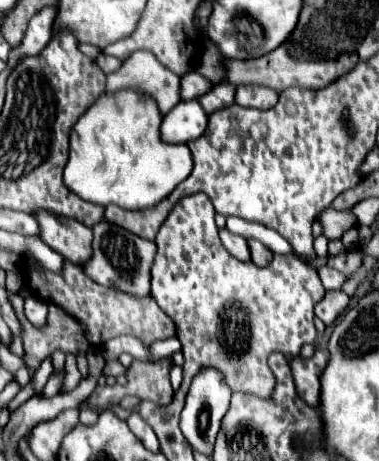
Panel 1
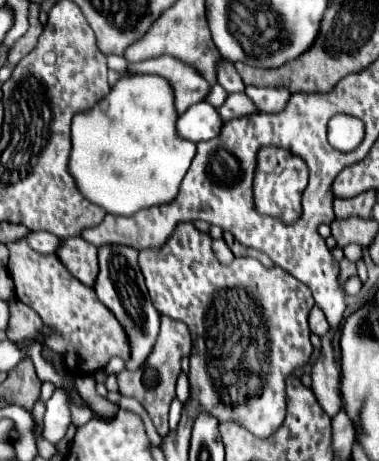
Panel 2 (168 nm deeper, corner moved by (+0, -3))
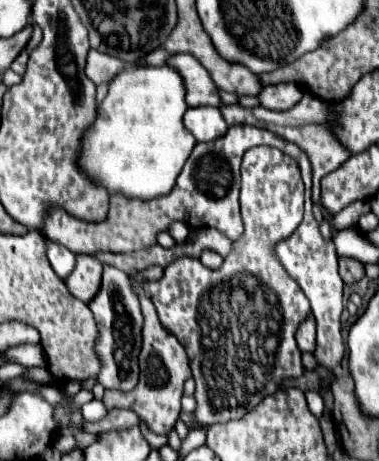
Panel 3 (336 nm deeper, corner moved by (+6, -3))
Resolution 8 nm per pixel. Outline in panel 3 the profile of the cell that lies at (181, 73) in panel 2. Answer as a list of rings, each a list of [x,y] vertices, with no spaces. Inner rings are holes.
[[[173,55],[171,59],[167,59],[167,65],[173,67],[183,77],[183,83],[187,89],[185,101],[189,107],[199,107],[199,105],[219,107],[217,87],[211,81],[209,73],[203,69],[203,65],[195,57]]]

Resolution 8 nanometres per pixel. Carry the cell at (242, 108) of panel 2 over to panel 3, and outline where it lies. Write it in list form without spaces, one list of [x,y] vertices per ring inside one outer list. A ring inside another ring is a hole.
[[[305,93],[303,99],[297,103],[297,107],[293,107],[293,109],[289,109],[289,111],[269,111],[269,109],[265,109],[265,107],[261,107],[261,105],[257,105],[257,107],[253,107],[253,109],[245,109],[245,107],[241,107],[241,105],[221,105],[219,111],[221,111],[223,119],[227,121],[227,125],[237,125],[237,123],[255,125],[255,127],[267,129],[267,131],[271,131],[271,133],[277,133],[277,135],[281,135],[283,139],[293,141],[293,143],[297,143],[301,149],[305,149],[307,155],[309,155],[309,159],[311,159],[311,163],[313,163],[313,203],[319,207],[323,219],[325,219],[327,223],[333,221],[335,215],[333,215],[331,211],[327,211],[325,205],[321,203],[321,185],[319,185],[319,183],[321,183],[321,179],[323,179],[327,173],[335,171],[343,161],[347,161],[351,153],[349,153],[341,143],[337,143],[337,139],[333,137],[333,129],[331,129],[331,123],[329,123],[331,115],[327,113],[325,101],[317,99],[313,93]]]

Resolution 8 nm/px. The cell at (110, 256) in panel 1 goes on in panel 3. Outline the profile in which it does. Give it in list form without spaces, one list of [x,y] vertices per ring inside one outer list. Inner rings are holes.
[[[103,263],[103,279],[97,295],[89,303],[97,327],[99,327],[99,339],[97,339],[97,353],[101,357],[101,371],[99,371],[99,383],[105,389],[119,389],[119,391],[131,391],[137,385],[139,377],[139,365],[137,357],[141,351],[141,327],[143,327],[143,313],[139,307],[139,295],[135,293],[131,285],[129,273]]]

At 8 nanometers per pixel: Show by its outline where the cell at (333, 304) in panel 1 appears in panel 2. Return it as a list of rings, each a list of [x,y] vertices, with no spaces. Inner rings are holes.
[[[313,307],[309,313],[309,329],[311,333],[323,337],[327,333],[327,321],[323,319],[323,313],[319,311],[319,307]]]

